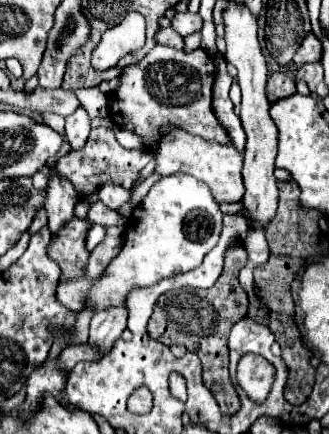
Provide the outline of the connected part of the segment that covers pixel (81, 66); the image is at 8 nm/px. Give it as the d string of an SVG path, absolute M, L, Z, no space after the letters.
M82 51L82 55L74 55L69 59L64 75L64 83L62 89L72 89L72 87L96 87L100 81L106 79L116 79L120 75L120 69L130 65L126 63L126 59L130 59L130 55L122 57L118 61L118 65L110 71L94 71L90 65L90 55L92 51Z

